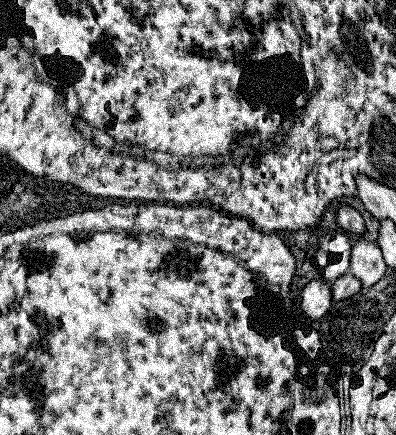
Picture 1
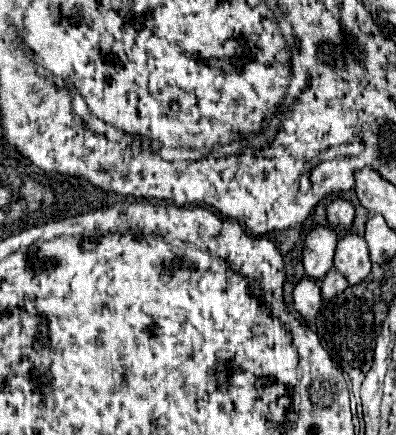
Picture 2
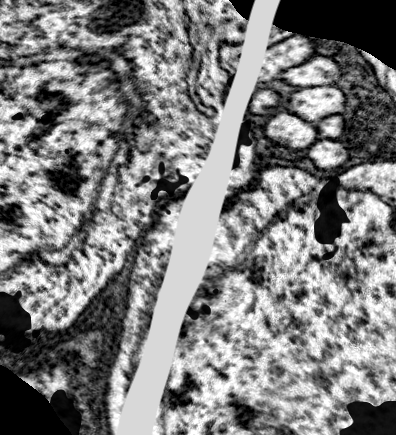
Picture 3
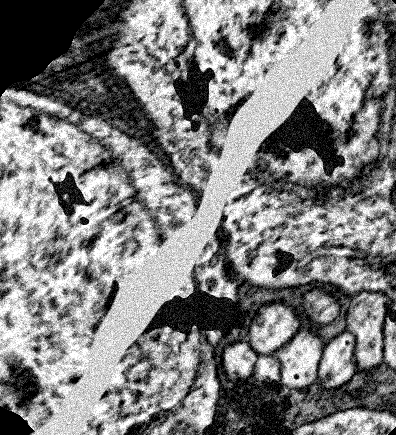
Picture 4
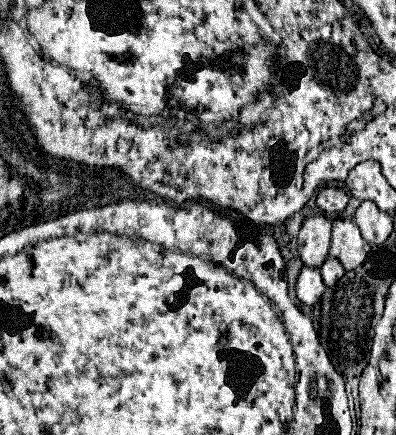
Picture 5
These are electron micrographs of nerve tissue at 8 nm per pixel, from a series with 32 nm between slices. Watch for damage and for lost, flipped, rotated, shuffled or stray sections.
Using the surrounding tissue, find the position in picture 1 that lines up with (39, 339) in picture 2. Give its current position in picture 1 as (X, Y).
(34, 342)

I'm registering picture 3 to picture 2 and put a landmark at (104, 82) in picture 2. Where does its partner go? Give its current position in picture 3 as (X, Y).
(33, 230)

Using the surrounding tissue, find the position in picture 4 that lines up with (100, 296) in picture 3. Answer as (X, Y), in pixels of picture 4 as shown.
(130, 102)

